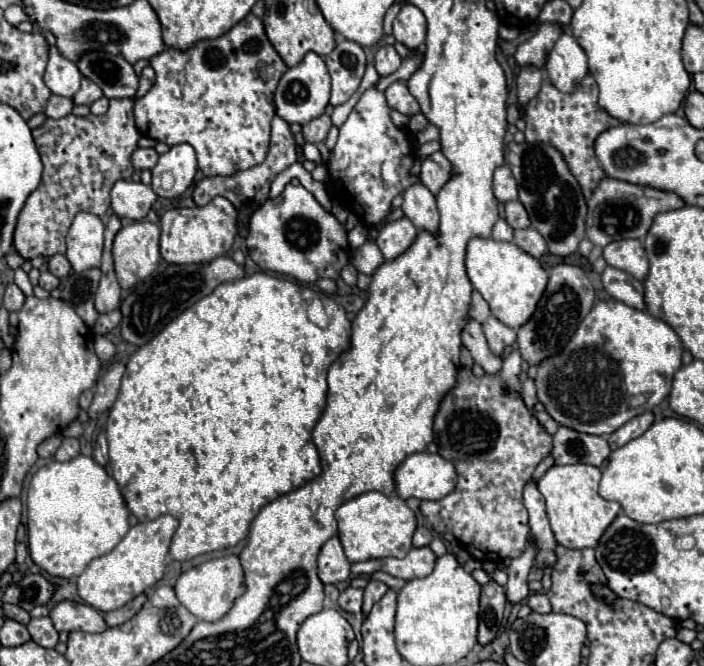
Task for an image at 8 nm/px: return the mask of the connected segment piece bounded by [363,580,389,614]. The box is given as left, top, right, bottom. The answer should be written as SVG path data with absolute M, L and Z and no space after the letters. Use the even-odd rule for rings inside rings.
M371 580L369 584L367 584L367 588L365 588L365 602L363 602L363 612L367 614L369 610L371 610L371 606L375 604L375 602L379 602L383 596L385 596L385 592L389 590L389 586L385 584L385 582L379 582L379 580Z

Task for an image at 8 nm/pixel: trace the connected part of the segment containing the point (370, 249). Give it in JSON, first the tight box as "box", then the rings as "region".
{"box":[351,242,383,274],"region":[[[365,242],[363,246],[359,246],[357,250],[353,250],[353,254],[351,254],[351,262],[353,262],[353,266],[359,270],[359,272],[363,272],[363,274],[373,274],[375,270],[377,270],[377,266],[383,262],[383,254],[381,254],[381,250],[377,248],[377,244],[375,242]]]}

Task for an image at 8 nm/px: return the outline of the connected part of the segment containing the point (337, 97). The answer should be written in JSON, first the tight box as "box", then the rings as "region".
{"box":[325,40,365,106],"region":[[[339,40],[335,50],[325,56],[325,64],[331,76],[331,104],[339,106],[347,102],[361,84],[365,72],[365,52],[357,42]]]}

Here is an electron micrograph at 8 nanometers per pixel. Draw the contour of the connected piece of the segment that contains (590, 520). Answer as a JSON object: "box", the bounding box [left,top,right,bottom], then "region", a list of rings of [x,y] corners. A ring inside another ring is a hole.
{"box":[537,464,621,548],"region":[[[575,464],[575,466],[551,466],[545,476],[537,482],[539,492],[547,502],[547,518],[555,540],[565,548],[595,548],[607,526],[617,518],[621,506],[599,496],[597,486],[601,472],[595,466]]]}

